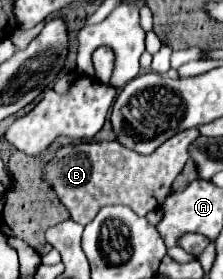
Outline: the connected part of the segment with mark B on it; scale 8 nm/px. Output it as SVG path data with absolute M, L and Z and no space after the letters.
M197 128L177 132L155 152L143 156L135 150L113 142L77 142L61 146L45 164L43 180L55 190L77 224L89 224L95 214L107 204L125 204L139 216L157 208L169 194L171 184L189 160L189 144L199 136Z

